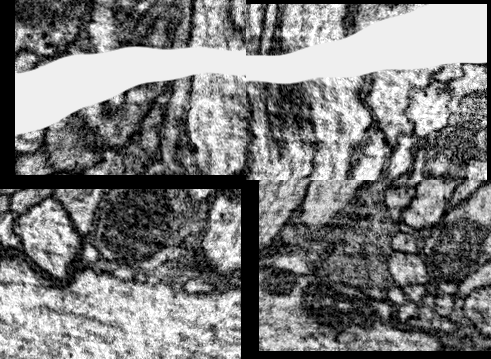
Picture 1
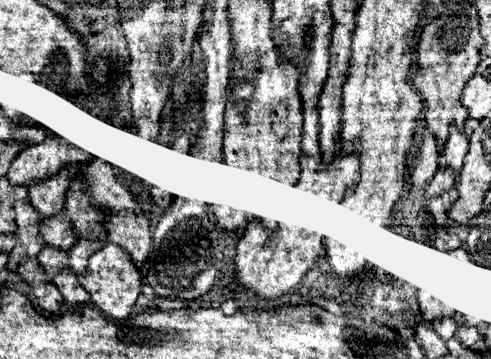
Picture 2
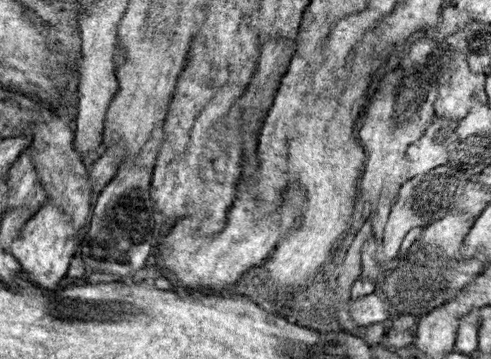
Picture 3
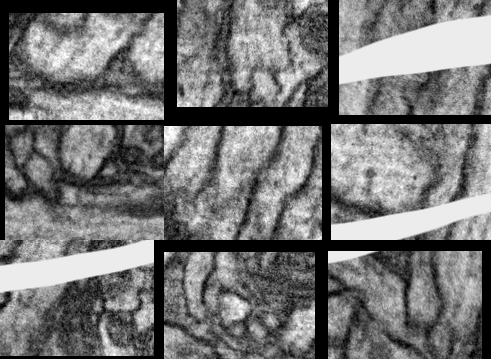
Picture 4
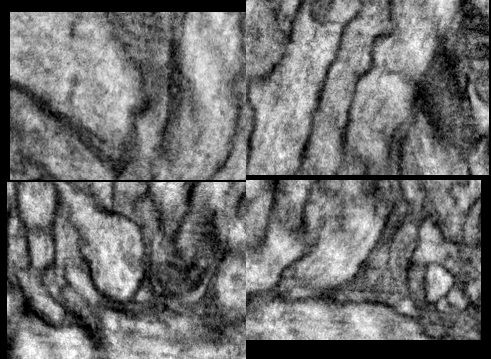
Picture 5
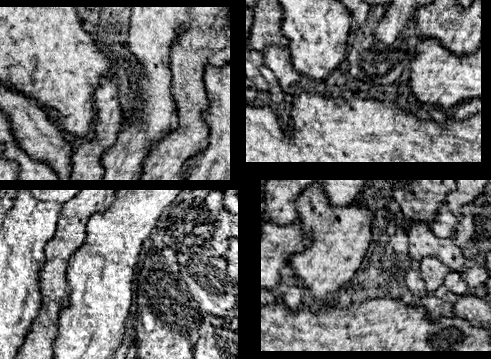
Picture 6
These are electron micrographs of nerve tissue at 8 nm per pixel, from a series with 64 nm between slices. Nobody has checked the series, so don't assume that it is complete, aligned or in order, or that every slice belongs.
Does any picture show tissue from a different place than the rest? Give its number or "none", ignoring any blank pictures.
none

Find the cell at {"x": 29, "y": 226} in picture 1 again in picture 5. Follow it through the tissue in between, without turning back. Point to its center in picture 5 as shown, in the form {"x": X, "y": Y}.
{"x": 114, "y": 245}

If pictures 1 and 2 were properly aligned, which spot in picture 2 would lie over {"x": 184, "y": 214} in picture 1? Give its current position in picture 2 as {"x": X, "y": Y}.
{"x": 219, "y": 235}

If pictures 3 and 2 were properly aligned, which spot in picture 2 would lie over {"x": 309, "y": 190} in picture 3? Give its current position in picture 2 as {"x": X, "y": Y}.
{"x": 361, "y": 155}

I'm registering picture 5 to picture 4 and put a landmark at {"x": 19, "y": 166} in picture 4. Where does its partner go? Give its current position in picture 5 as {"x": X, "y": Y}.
{"x": 53, "y": 295}

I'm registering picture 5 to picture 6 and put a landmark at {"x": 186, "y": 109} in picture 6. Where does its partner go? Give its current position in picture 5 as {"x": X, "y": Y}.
{"x": 236, "y": 142}

